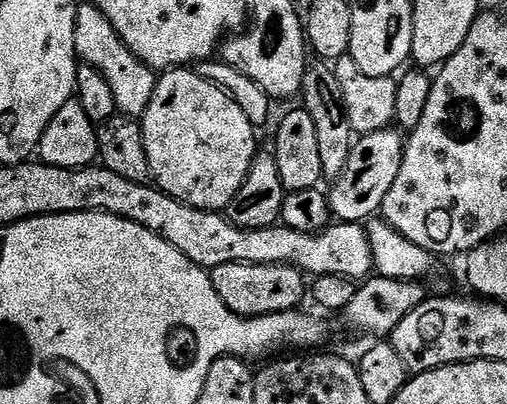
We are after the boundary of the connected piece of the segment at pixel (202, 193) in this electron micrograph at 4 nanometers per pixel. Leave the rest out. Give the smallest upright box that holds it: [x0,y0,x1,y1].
[141,68,257,211]

